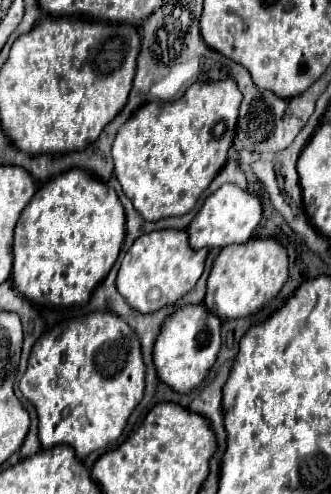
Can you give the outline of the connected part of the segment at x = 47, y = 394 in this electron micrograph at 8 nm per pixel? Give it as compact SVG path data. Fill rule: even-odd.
M93 312L85 318L69 320L63 326L55 326L43 336L31 350L29 366L19 382L23 396L35 406L39 416L39 442L43 448L67 444L75 450L75 456L83 460L93 450L99 450L115 442L137 406L145 390L145 364L141 358L141 346L129 324L113 312Z

